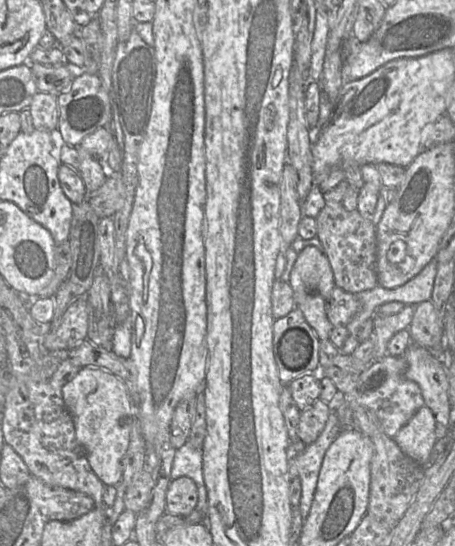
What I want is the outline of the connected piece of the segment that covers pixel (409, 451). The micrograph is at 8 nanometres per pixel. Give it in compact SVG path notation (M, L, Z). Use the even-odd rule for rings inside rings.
M424 405L394 437L400 449L420 465L430 464L430 455L436 442L436 418Z

